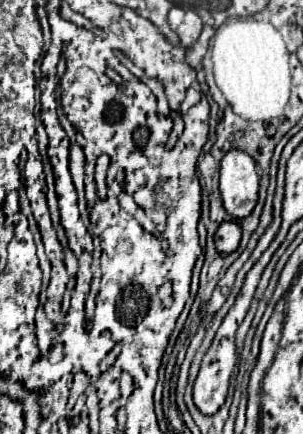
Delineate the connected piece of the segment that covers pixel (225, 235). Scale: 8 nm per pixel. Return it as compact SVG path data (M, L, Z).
M236 221L222 223L216 231L216 249L218 249L218 253L228 255L228 253L236 251L238 245L240 245L240 239L242 239L242 231L240 231L240 225Z

